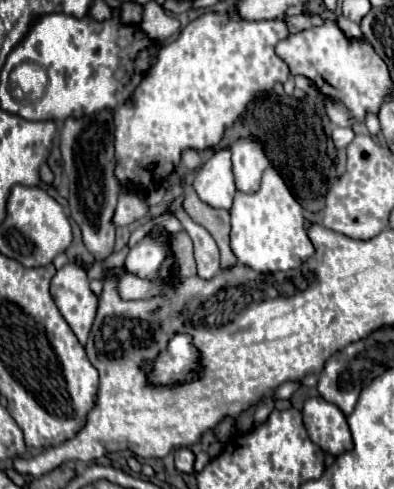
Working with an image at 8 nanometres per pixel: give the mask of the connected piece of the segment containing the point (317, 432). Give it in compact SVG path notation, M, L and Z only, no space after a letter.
M321 397L305 401L303 423L311 441L329 455L341 455L353 445L345 415L337 405Z

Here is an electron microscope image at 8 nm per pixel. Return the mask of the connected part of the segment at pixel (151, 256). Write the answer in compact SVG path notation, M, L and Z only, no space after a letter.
M153 225L149 233L129 249L123 265L125 273L155 281L163 261L171 255L171 239L173 235L163 225Z

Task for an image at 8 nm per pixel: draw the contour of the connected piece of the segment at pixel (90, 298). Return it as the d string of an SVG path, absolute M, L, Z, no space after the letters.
M73 263L59 269L51 281L51 297L77 339L85 345L97 311L97 297L89 289L85 269Z

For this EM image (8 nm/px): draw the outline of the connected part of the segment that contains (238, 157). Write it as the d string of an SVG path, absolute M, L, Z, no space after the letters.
M249 139L233 143L231 161L233 161L235 187L243 193L255 193L259 189L263 171L269 167L269 159L265 157L261 145Z

